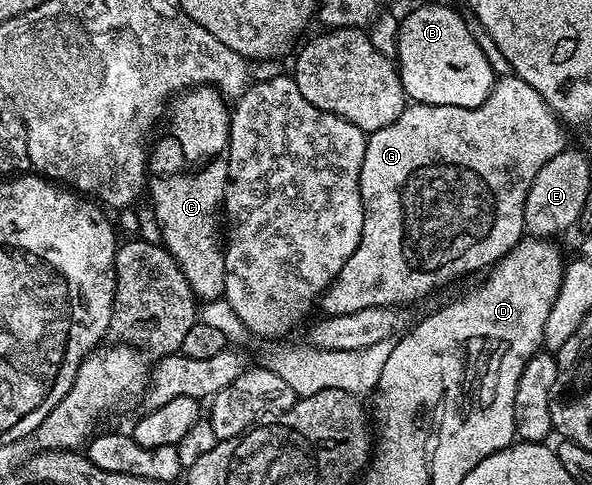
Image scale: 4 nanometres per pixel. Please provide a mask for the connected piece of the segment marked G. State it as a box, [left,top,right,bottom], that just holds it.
[320,76,568,317]

